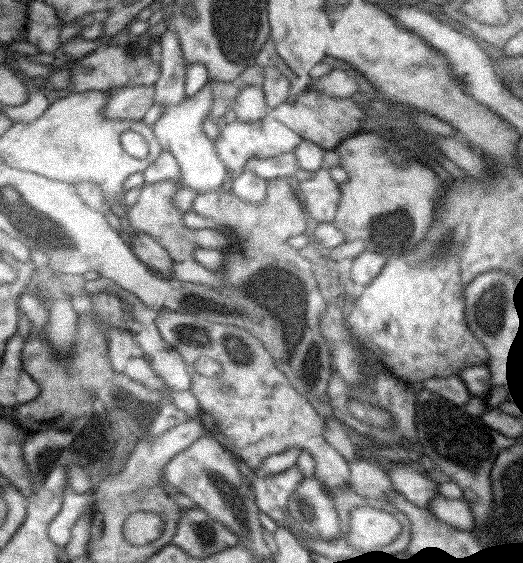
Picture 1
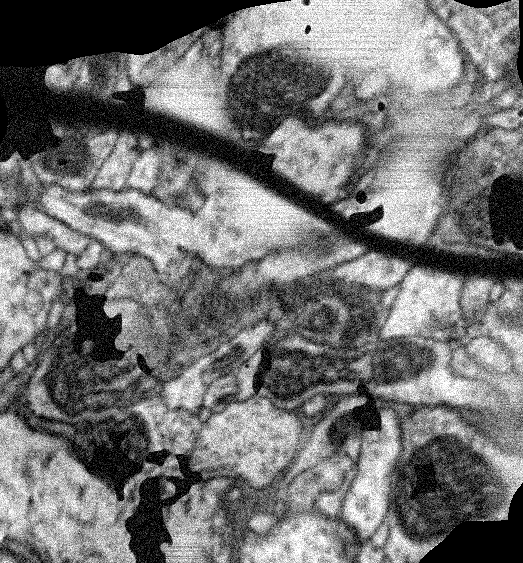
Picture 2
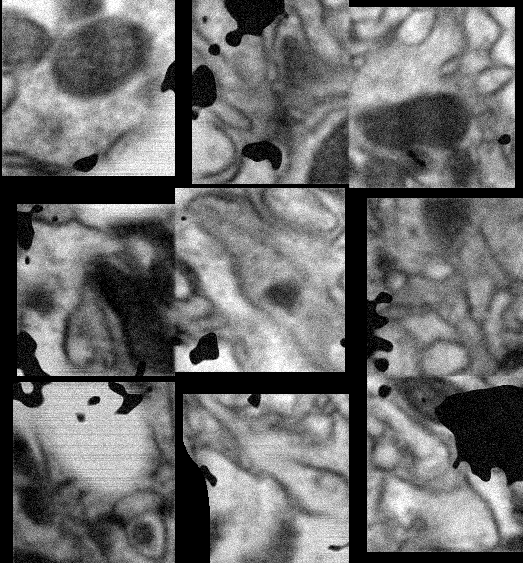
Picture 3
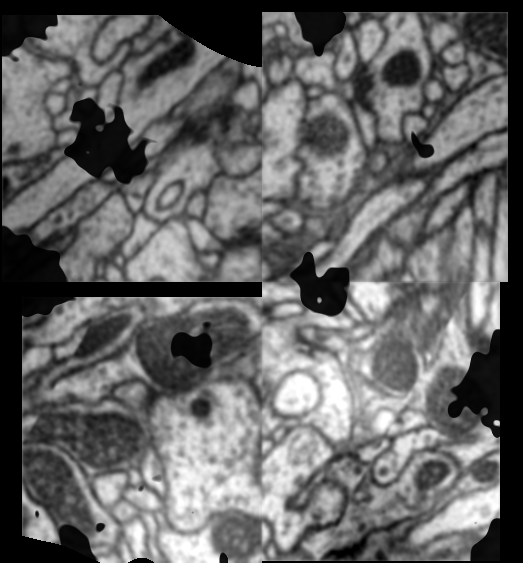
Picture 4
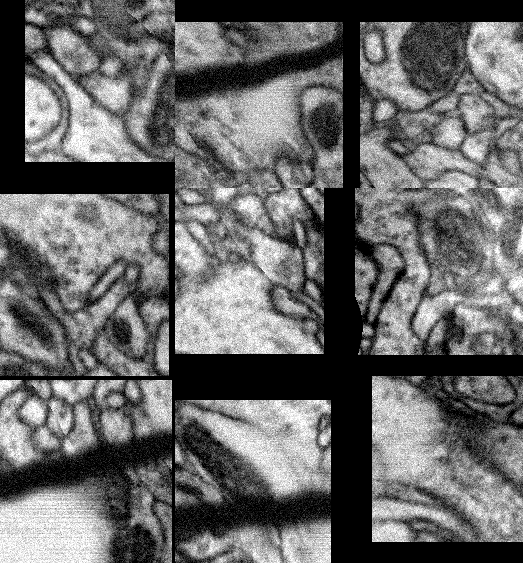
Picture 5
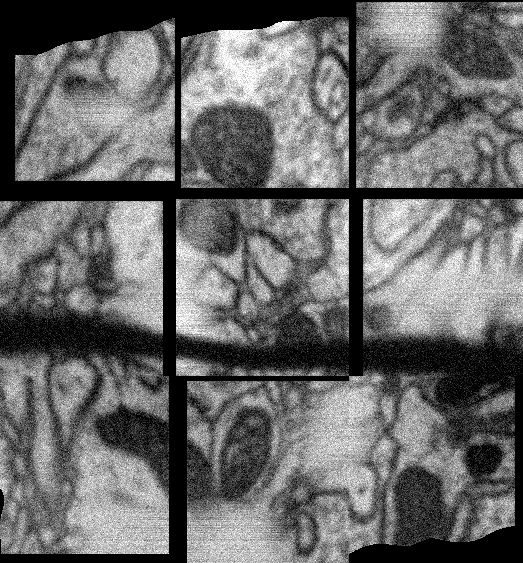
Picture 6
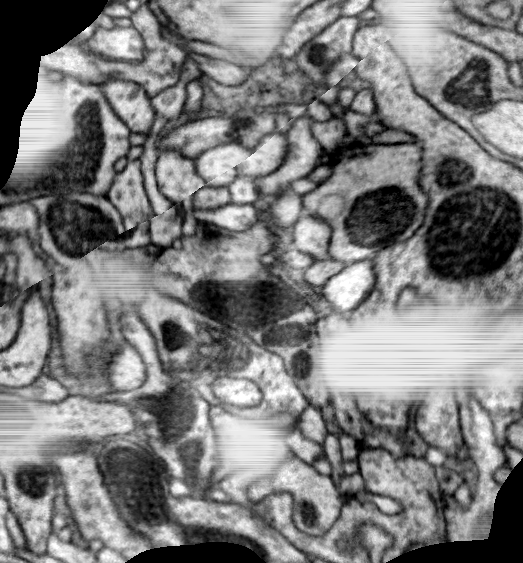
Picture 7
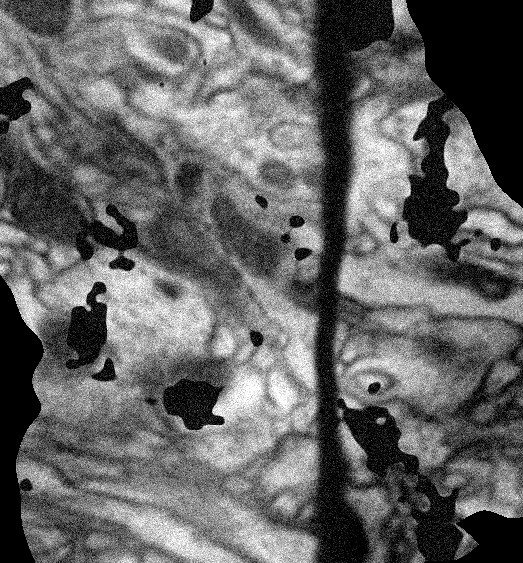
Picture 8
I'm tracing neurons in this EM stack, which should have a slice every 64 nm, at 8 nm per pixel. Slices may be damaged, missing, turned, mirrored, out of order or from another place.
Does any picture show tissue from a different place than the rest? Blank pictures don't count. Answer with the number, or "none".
2

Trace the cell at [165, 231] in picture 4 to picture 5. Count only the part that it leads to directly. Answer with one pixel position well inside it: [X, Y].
[386, 174]

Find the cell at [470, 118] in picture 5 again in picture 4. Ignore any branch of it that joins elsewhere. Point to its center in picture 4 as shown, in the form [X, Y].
[454, 77]

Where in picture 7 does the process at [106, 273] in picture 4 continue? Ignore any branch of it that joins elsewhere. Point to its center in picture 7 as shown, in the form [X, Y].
[207, 198]

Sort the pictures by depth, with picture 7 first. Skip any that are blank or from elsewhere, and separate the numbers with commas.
7, 6, 3, 5, 1, 8, 4

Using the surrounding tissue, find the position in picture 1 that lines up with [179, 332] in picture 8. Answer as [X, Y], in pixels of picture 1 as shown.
[402, 294]

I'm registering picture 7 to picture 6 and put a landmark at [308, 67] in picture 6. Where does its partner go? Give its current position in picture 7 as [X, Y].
[522, 309]

